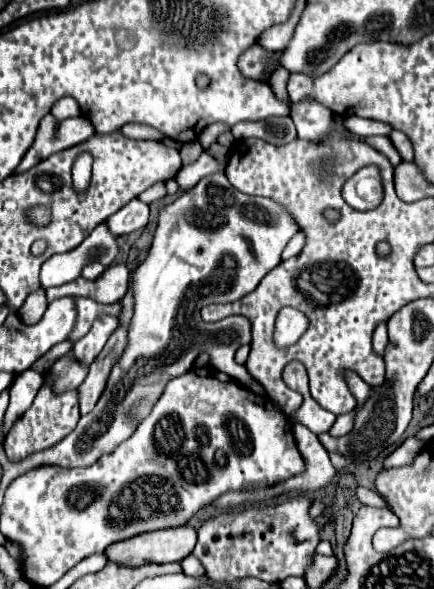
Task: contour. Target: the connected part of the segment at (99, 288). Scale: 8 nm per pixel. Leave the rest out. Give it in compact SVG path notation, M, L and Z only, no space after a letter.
M118 263L106 268L103 276L97 278L95 282L77 278L65 286L47 288L45 294L47 302L53 302L63 296L85 296L103 304L113 304L127 294L127 288L129 288L129 270L124 263Z

